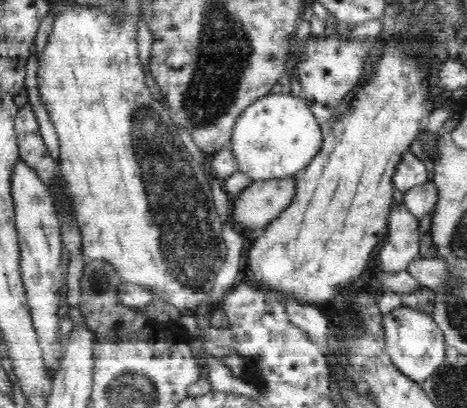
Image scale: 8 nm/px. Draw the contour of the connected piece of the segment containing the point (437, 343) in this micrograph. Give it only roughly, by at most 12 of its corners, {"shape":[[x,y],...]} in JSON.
{"shape":[[401,306],[382,316],[385,351],[420,384],[444,365],[431,315]]}

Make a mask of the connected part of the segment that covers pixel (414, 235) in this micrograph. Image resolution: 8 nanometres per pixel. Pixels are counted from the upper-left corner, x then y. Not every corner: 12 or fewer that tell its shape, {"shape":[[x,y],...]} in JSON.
{"shape":[[392,204],[378,266],[406,270],[420,248],[420,222]]}

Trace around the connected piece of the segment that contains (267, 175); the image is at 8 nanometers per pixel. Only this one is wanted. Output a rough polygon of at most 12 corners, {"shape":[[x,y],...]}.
{"shape":[[258,98],[229,147],[255,181],[298,174],[326,139],[307,100]]}

